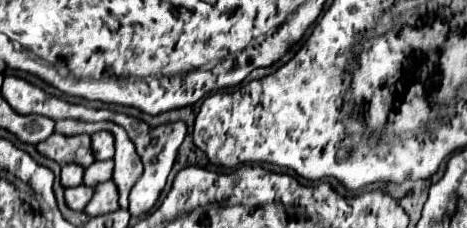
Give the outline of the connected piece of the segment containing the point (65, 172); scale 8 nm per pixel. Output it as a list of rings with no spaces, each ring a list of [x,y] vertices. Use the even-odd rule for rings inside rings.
[[[65,164],[65,166],[61,168],[61,184],[63,184],[65,188],[83,184],[83,172],[85,172],[85,168],[83,168],[83,166]]]

